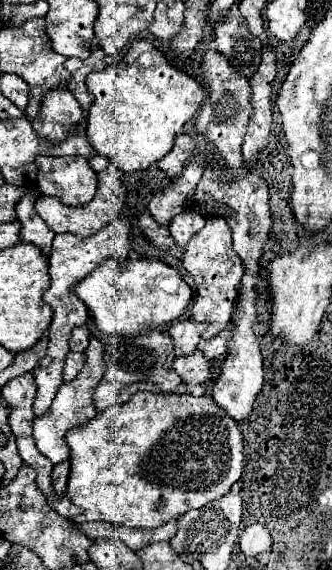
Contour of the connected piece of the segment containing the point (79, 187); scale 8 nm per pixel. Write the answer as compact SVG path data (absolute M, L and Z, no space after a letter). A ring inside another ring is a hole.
M39 157L37 163L37 185L43 195L59 197L67 205L85 205L97 191L97 175L89 161L83 157Z

